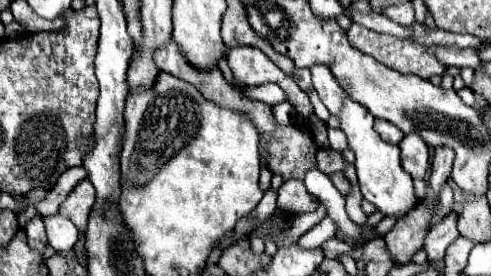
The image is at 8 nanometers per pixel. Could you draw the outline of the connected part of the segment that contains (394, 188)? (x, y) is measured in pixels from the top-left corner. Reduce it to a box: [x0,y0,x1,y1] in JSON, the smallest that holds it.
[339,98,415,218]

